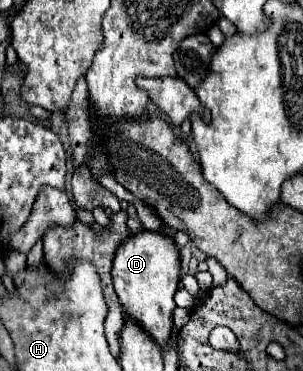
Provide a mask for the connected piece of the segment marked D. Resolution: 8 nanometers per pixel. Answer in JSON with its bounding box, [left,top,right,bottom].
[112,229,180,349]

